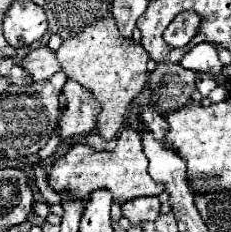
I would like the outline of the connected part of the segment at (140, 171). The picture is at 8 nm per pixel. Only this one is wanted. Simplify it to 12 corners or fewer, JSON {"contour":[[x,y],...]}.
{"contour":[[125,129],[113,151],[73,145],[49,167],[57,195],[113,201],[159,195],[141,135]]}

